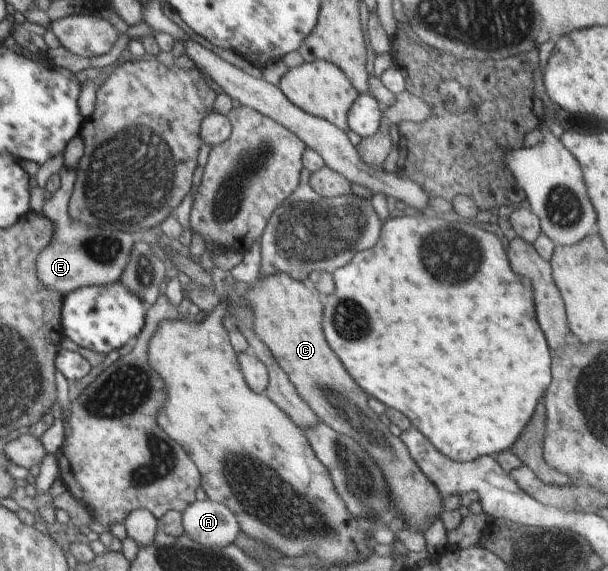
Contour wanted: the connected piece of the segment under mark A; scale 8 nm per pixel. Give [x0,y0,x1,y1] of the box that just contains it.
[182,498,240,547]

